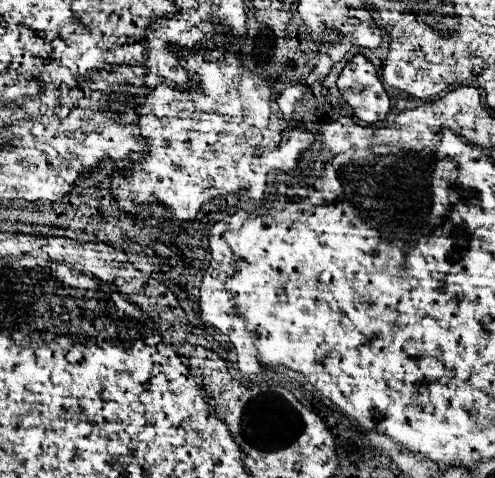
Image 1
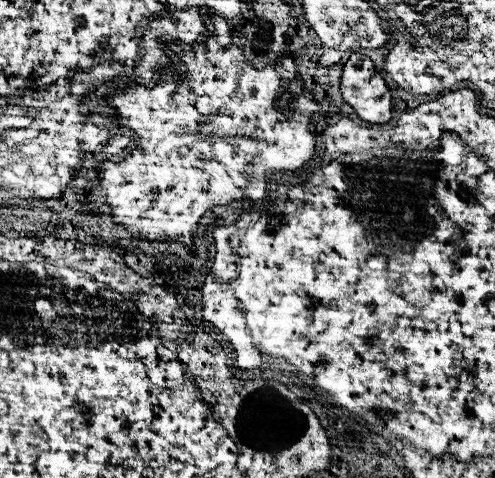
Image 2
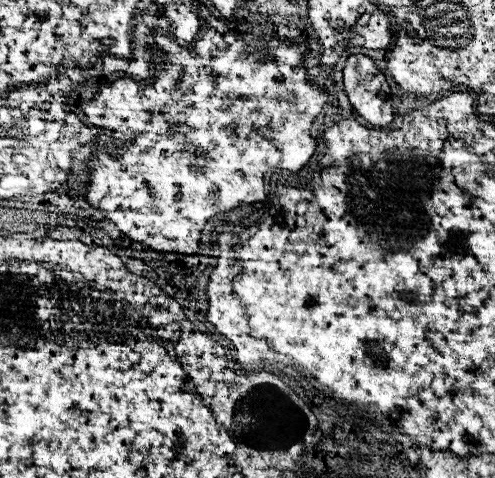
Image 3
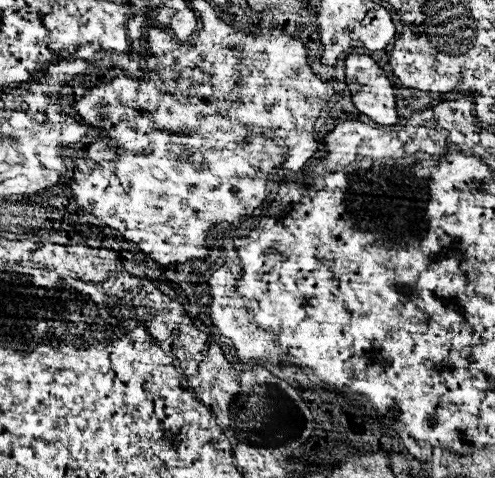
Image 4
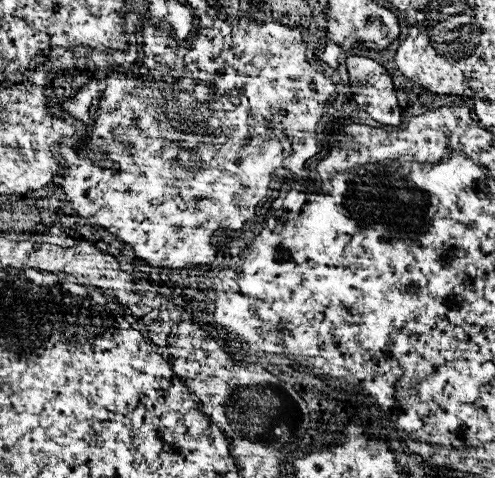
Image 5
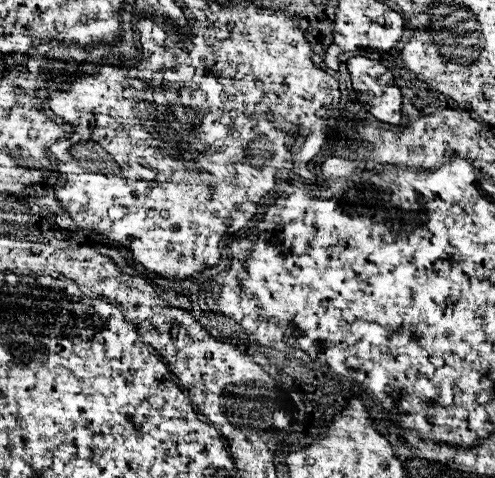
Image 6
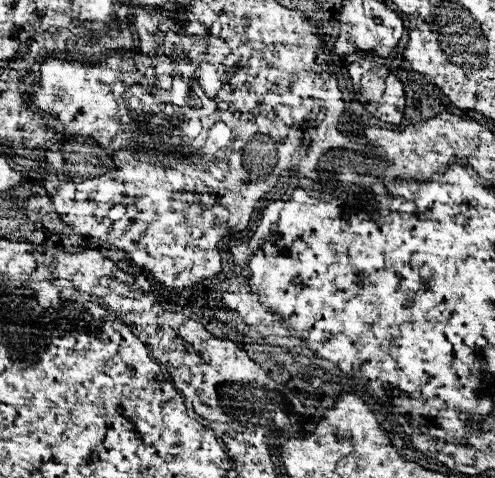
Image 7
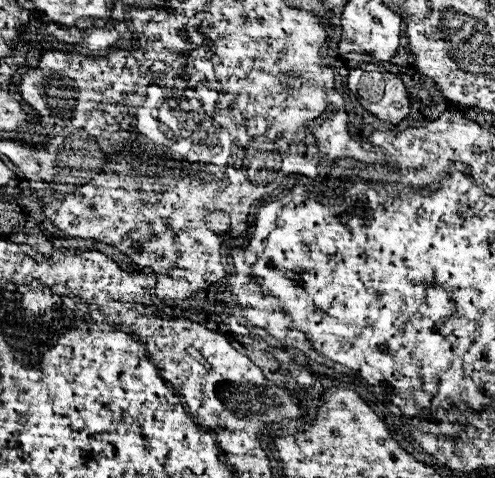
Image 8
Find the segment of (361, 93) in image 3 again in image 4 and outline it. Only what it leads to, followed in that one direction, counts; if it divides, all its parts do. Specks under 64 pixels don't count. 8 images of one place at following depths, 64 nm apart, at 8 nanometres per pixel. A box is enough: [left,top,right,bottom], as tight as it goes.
[346,54,398,126]

